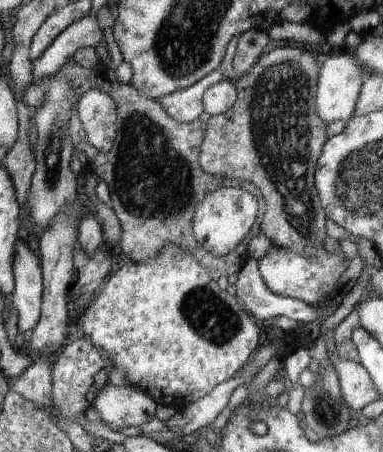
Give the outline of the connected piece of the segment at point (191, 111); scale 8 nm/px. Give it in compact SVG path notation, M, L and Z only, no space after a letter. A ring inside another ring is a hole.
M219 70L204 76L189 88L175 91L174 93L158 98L165 112L178 123L185 124L199 119L204 111L204 92L219 81L228 80L221 75Z

